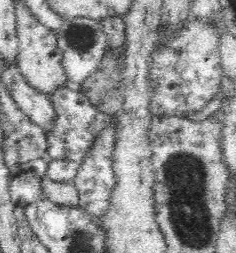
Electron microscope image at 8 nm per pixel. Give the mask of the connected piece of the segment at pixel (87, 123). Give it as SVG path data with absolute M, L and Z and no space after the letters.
M57 86L57 89L51 93L50 100L57 117L54 126L46 133L48 154L53 160L68 159L79 162L87 155L94 137L110 124L112 116L95 108L91 100L74 86Z

